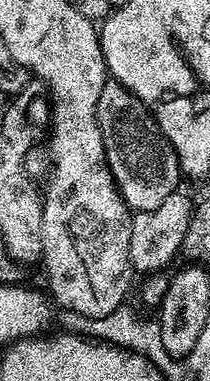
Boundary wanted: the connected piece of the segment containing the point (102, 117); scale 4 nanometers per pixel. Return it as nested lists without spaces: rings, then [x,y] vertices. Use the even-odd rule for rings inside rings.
[[[106,79],[103,94],[99,94],[97,121],[103,138],[105,161],[117,183],[125,205],[133,212],[153,210],[172,192],[178,191],[183,173],[177,153],[159,130],[148,108],[116,80]]]

